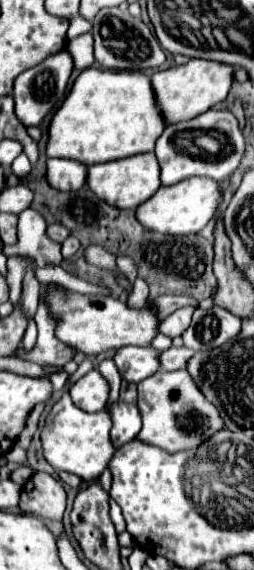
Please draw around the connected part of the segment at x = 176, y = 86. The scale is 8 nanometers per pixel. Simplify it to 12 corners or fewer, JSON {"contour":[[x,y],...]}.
{"contour":[[189,59],[151,75],[167,123],[225,101],[233,67]]}

